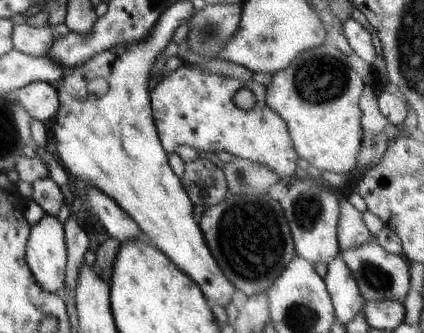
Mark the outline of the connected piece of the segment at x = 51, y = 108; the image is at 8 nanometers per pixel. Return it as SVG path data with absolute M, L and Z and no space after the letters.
M34 82L18 89L16 98L33 121L50 122L60 108L56 87L46 82Z

